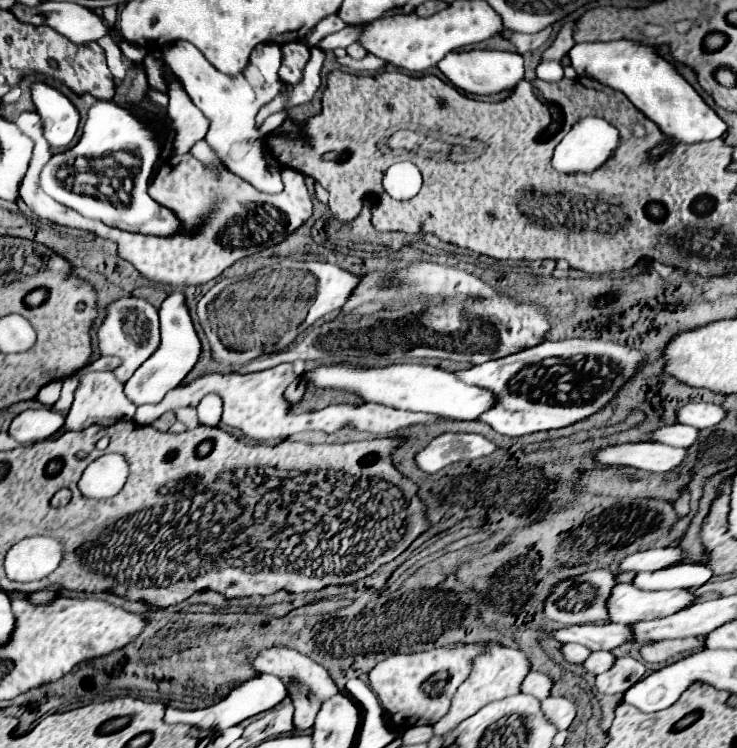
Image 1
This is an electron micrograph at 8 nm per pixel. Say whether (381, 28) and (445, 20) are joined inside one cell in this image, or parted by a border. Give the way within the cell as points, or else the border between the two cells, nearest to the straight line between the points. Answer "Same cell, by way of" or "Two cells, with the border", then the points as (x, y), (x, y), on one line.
Same cell, by way of (414, 35)

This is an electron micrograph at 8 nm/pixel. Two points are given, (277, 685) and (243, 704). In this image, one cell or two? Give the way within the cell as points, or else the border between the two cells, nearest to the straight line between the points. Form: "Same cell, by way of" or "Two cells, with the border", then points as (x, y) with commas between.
Same cell, by way of (260, 690)

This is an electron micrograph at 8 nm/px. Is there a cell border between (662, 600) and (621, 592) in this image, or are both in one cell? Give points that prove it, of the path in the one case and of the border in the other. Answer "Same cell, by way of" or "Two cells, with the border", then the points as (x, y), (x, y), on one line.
Same cell, by way of (632, 595)

